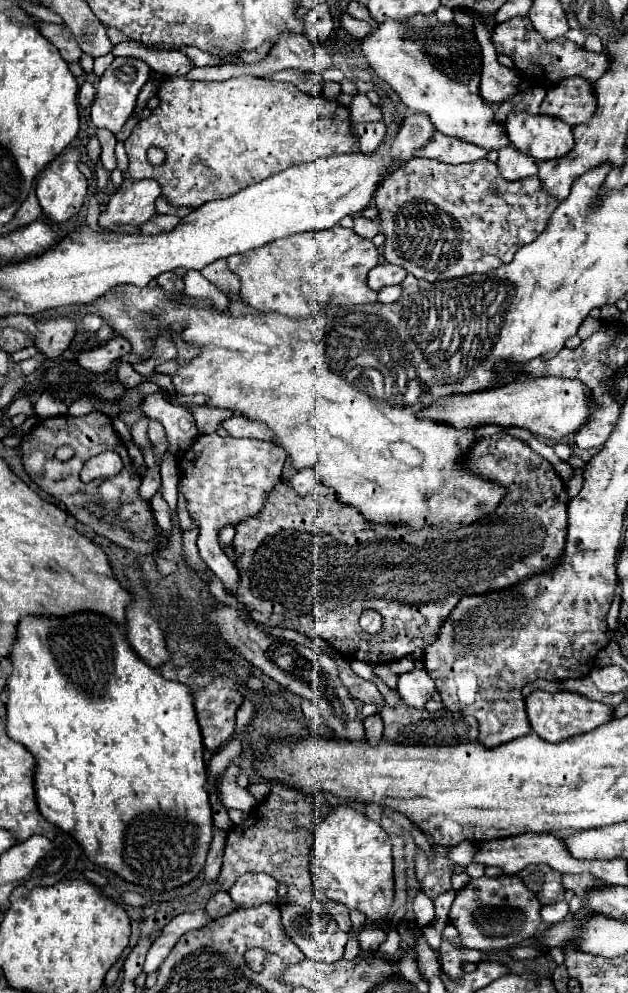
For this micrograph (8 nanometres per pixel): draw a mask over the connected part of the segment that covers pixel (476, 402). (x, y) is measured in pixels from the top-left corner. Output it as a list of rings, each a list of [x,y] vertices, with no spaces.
[[[541,378],[541,380],[517,380],[503,386],[491,386],[481,392],[471,394],[453,394],[435,400],[431,406],[417,412],[417,418],[429,418],[435,422],[443,422],[453,428],[477,428],[485,424],[495,426],[515,426],[533,432],[535,436],[545,436],[549,440],[561,440],[571,436],[585,424],[589,414],[587,410],[585,386],[579,380],[569,378]]]

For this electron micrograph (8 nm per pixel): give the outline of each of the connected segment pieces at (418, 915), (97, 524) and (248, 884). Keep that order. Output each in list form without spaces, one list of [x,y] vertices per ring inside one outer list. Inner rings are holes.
[[[423,892],[417,894],[417,898],[415,898],[415,902],[413,902],[413,910],[415,910],[415,924],[417,924],[419,928],[423,928],[425,924],[429,924],[429,922],[433,920],[433,916],[435,916],[433,902],[431,902]]]
[[[91,412],[87,416],[55,416],[41,420],[31,432],[27,432],[21,440],[21,462],[29,478],[47,494],[57,498],[65,504],[67,512],[73,514],[81,524],[91,528],[95,534],[109,538],[121,548],[133,550],[137,554],[155,554],[161,546],[161,536],[157,534],[157,522],[151,510],[151,504],[139,496],[141,476],[135,472],[135,466],[131,458],[127,456],[127,446],[113,430],[113,422],[103,412]],[[63,444],[73,446],[75,456],[69,462],[59,462],[53,456],[53,448],[59,448]],[[105,450],[113,450],[123,460],[123,470],[115,478],[107,478],[113,484],[121,486],[121,496],[117,500],[107,500],[99,496],[99,488],[105,480],[93,480],[89,484],[83,484],[79,480],[79,472],[83,468],[83,462],[87,462],[91,456],[97,456]]]
[[[245,874],[241,876],[233,888],[229,890],[229,896],[233,898],[233,902],[241,908],[249,908],[249,906],[259,906],[259,904],[277,904],[277,880],[269,874]]]

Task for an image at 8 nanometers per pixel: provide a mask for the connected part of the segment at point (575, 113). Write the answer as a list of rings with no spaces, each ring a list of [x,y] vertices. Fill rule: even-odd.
[[[575,76],[559,82],[545,94],[539,114],[559,118],[569,126],[577,126],[587,122],[595,108],[597,100],[593,96],[591,82]]]

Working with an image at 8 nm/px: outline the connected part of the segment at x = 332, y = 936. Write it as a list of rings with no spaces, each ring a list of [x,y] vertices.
[[[297,904],[277,906],[281,910],[285,932],[307,958],[317,962],[337,962],[343,958],[349,938],[343,930],[339,930],[331,916]]]

